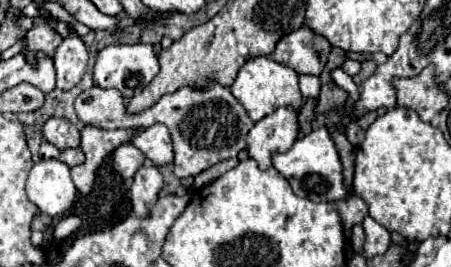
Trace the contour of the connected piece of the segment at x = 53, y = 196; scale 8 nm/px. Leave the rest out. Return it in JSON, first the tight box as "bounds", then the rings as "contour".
{"bounds":[26,159,76,217],"contour":[[[58,159],[38,161],[30,171],[30,177],[26,183],[26,193],[28,193],[28,199],[38,207],[40,215],[62,217],[72,207],[72,203],[76,199],[76,187],[70,177],[70,167]]]}

